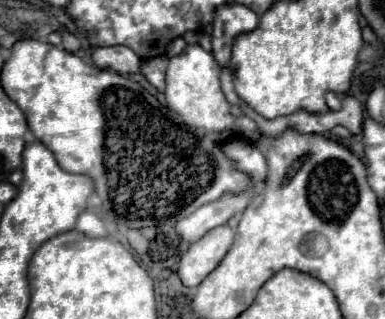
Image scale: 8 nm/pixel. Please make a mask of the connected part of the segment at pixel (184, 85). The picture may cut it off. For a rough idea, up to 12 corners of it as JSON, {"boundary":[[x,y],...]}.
{"boundary":[[199,44],[169,58],[167,106],[193,128],[233,130],[219,66]]}

